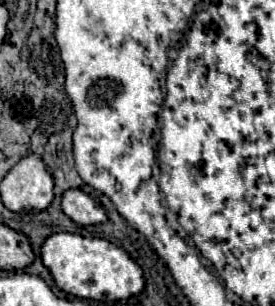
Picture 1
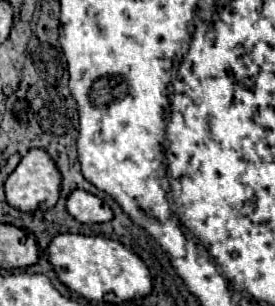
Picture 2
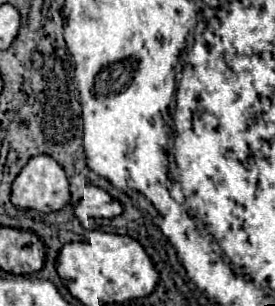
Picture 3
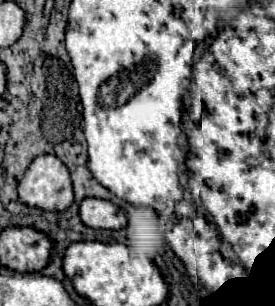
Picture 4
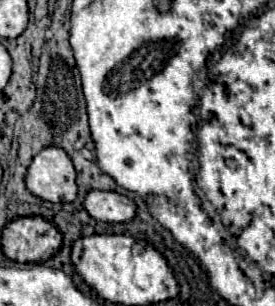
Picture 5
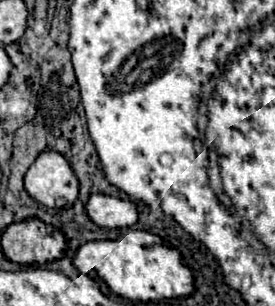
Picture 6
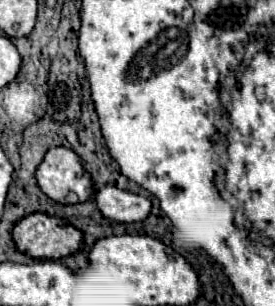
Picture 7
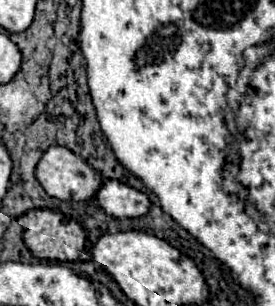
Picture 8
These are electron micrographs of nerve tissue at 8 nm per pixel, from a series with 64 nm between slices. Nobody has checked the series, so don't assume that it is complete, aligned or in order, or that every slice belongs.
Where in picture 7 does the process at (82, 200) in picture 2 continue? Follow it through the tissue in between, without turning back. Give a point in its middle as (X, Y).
(122, 206)

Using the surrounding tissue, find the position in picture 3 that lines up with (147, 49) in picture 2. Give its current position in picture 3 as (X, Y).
(148, 37)

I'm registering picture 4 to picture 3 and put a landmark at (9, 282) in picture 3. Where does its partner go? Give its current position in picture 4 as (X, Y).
(8, 282)

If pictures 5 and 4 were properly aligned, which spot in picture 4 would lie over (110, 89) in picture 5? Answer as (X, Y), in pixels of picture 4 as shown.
(110, 96)

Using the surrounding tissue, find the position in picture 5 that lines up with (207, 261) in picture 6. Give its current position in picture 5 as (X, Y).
(202, 266)

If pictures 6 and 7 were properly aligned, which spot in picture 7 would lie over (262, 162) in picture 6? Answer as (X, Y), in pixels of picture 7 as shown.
(257, 167)

